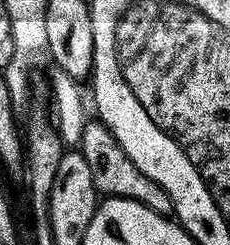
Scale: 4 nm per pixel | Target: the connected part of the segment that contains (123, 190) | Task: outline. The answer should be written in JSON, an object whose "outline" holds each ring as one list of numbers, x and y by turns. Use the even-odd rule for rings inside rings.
{"outline":[[87,120,82,132,80,151,84,159,88,159,88,168,92,170,92,183,96,183,96,191,103,198,136,199,136,203,152,207,152,211,156,211,161,217,170,217,173,214,174,204,172,199,168,199,168,191,164,191,160,183,148,179,148,175,144,175,144,171,140,171,140,167,136,167,136,163,132,163,128,155,124,155,124,147,120,147,120,143,103,121]]}

